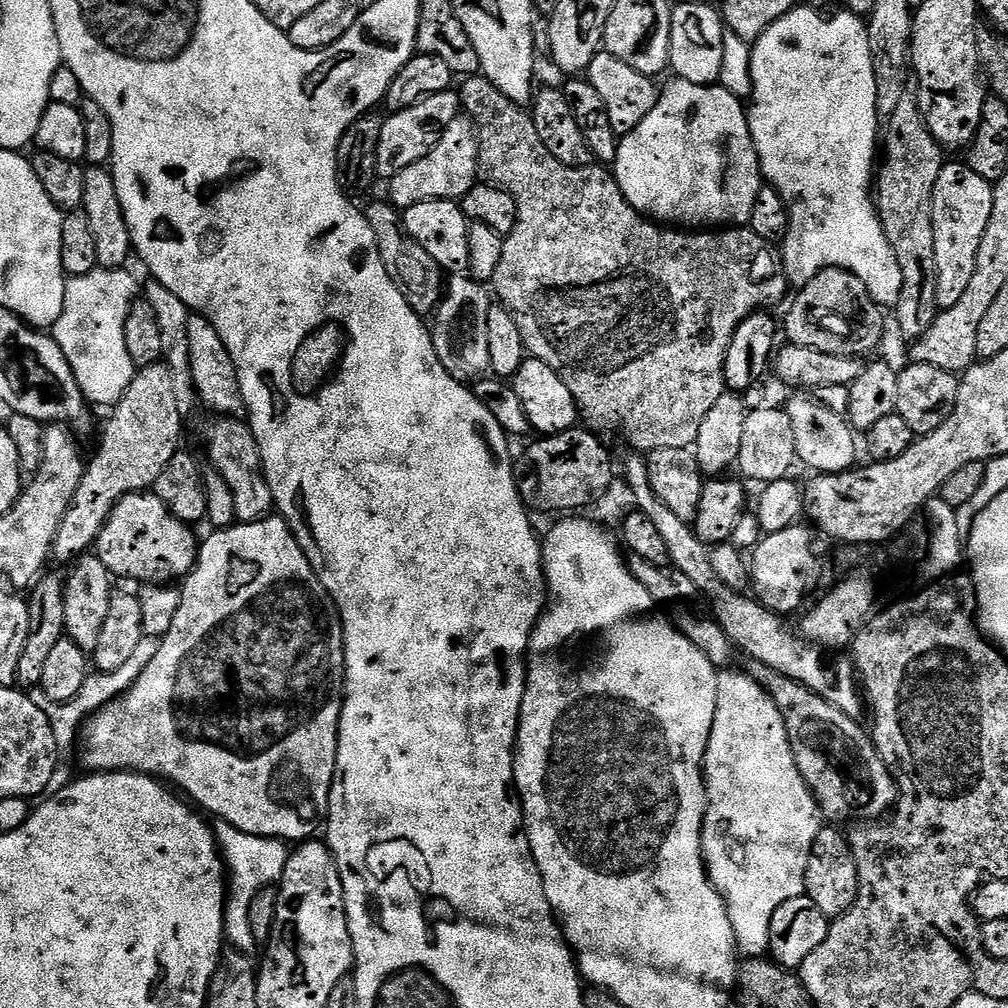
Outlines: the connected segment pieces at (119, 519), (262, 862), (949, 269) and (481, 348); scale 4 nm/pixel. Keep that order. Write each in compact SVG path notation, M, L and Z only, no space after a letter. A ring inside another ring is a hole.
M151 491L135 492L121 498L114 506L110 518L98 534L94 552L99 556L102 566L106 566L106 570L113 577L129 576L132 580L142 580L145 585L167 585L169 582L176 582L187 576L196 565L198 536L196 540L192 532L195 531L189 525L170 515L166 506L162 506L160 499Z
M216 820L214 831L226 869L224 934L235 951L252 954L255 953L255 948L258 948L258 941L254 938L254 930L250 930L250 902L254 902L254 894L264 888L279 885L286 870L290 848L285 841L276 840L273 836L246 834L238 830L238 826L230 826L230 822L225 820Z
M945 163L942 174L938 174L938 183L934 185L934 262L938 278L938 306L943 310L950 306L958 306L963 292L974 279L974 270L978 266L978 246L982 246L982 234L986 234L986 226L990 226L990 210L994 206L994 188L989 180L974 174L967 163Z
M453 275L443 289L440 304L435 308L430 320L430 331L439 361L460 383L473 383L489 373L490 341L487 332L487 315L490 314L493 306L489 289L483 284L477 284L467 275ZM455 340L459 342L458 346L453 348Z

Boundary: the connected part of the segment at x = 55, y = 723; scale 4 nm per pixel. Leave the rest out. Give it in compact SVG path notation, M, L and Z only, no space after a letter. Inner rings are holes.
M144 636L143 640L138 642L137 649L134 650L133 656L129 657L129 661L125 663L119 670L112 672L91 673L86 682L82 684L81 690L74 696L68 703L54 703L46 696L46 692L41 688L29 689L29 696L34 706L38 706L46 718L50 721L50 728L54 733L54 742L57 748L57 762L54 768L54 775L50 779L43 797L48 799L58 794L59 790L62 790L68 784L70 784L74 778L72 773L72 764L69 760L69 749L73 746L75 740L77 743L78 733L81 731L83 724L87 721L88 717L95 715L97 712L104 708L108 703L112 703L120 695L131 688L134 681L137 680L139 674L142 674L142 670L150 664L151 659L158 654L158 646L161 639L156 636Z

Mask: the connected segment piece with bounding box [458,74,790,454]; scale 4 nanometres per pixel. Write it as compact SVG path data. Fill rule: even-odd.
M483 74L469 76L461 84L464 85L459 85L458 88L460 107L463 115L475 124L476 137L480 143L479 179L485 184L497 184L499 188L509 192L518 206L518 222L514 222L514 230L505 239L505 251L498 270L490 281L490 288L495 299L511 314L514 322L518 322L525 353L529 357L546 362L546 366L550 366L550 370L554 370L554 374L558 374L558 378L566 382L566 390L570 390L574 398L579 419L591 431L597 434L621 432L625 442L640 454L666 450L666 446L692 448L698 438L698 430L702 430L702 421L706 414L710 414L714 402L718 402L718 398L726 394L724 363L738 326L746 317L761 310L771 309L771 304L778 303L790 292L777 249L758 238L758 234L754 234L747 226L724 226L719 230L677 230L675 227L661 226L653 222L643 212L630 206L630 202L626 202L615 175L607 167L562 166L562 162L558 162L558 158L554 158L554 154L546 150L542 138L538 138L538 130L534 130L531 115L523 107L506 98Z

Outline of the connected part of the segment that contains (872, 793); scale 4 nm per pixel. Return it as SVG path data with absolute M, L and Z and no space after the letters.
M753 663L750 675L770 694L786 722L794 760L806 782L823 819L828 822L875 822L893 811L896 779L884 764L871 735L856 725L853 717L842 714L838 706L830 706L818 694L796 680L778 674L765 664Z

